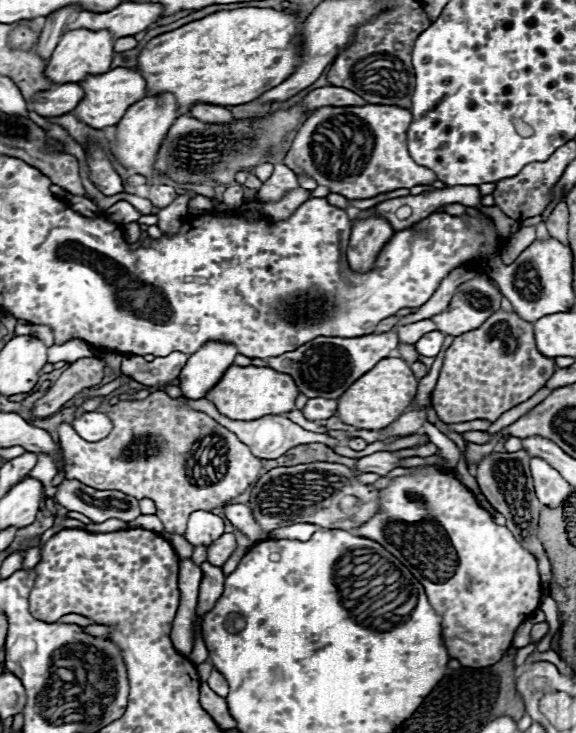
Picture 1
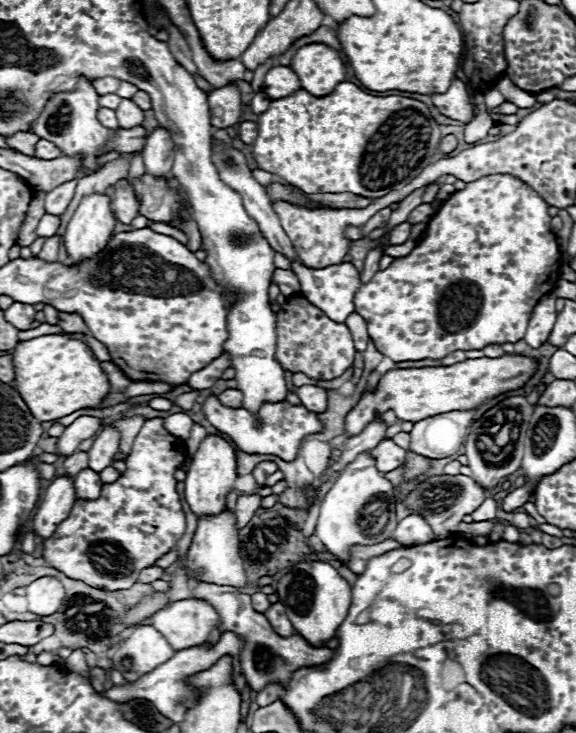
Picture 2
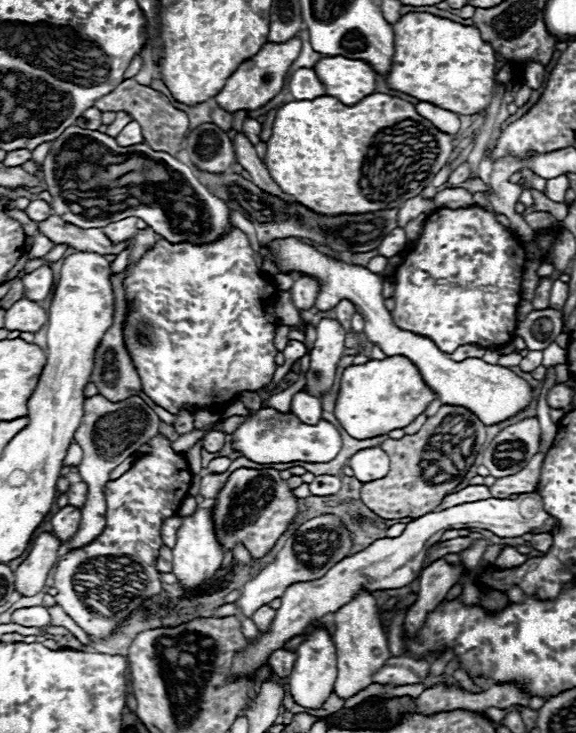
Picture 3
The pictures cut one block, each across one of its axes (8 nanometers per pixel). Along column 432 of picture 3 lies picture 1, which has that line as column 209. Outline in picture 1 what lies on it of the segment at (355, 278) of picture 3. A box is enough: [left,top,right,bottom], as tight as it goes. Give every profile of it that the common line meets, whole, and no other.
[178,342,236,400]

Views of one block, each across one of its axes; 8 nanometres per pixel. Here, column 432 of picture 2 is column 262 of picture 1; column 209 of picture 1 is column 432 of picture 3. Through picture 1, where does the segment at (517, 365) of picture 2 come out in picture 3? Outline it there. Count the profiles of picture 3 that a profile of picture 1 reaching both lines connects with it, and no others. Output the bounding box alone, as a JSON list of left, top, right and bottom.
[334,356,436,440]

